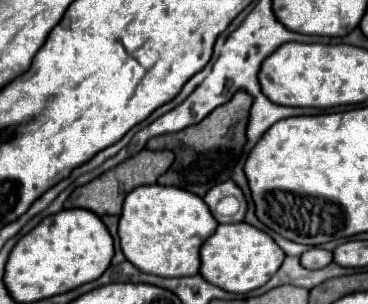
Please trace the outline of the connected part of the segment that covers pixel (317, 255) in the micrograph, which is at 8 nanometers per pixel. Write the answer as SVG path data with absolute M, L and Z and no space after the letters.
M309 249L299 257L299 261L307 269L321 269L321 267L327 267L333 261L333 255L325 249Z

